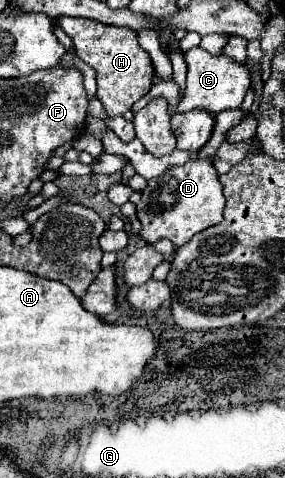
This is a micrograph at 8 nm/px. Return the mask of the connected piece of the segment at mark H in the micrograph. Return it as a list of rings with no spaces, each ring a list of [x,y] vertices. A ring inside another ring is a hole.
[[[58,17],[54,19],[54,25],[72,39],[76,55],[96,71],[96,97],[102,101],[108,115],[126,113],[140,97],[150,91],[154,81],[154,67],[150,55],[138,45],[136,31],[82,17]]]

